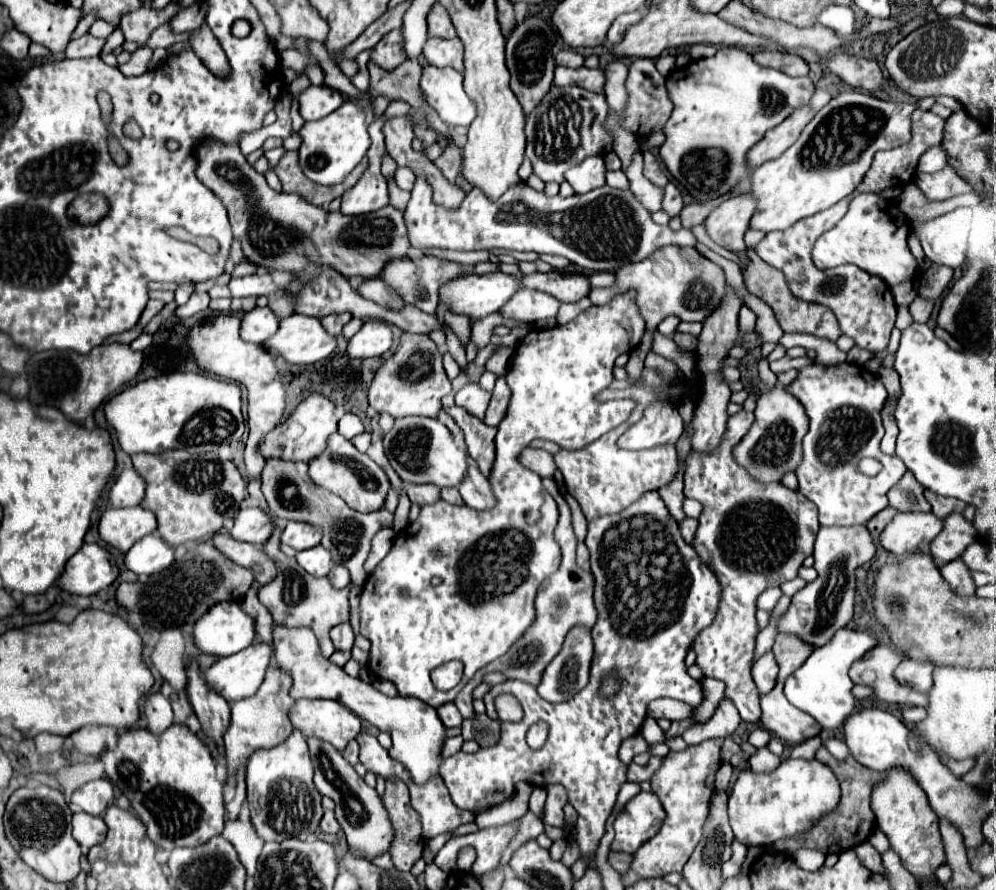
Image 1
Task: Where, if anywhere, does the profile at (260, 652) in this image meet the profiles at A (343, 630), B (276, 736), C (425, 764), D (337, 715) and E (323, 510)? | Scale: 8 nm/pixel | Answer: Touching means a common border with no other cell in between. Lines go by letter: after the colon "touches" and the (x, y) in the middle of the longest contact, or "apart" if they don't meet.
A: apart
B: touches (257, 689)
C: touches (272, 654)
D: apart
E: apart

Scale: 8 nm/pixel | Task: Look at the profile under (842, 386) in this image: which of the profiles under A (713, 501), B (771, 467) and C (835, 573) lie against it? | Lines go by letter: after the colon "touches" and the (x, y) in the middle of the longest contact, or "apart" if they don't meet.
A: touches (813, 504)
B: touches (808, 423)
C: touches (842, 525)

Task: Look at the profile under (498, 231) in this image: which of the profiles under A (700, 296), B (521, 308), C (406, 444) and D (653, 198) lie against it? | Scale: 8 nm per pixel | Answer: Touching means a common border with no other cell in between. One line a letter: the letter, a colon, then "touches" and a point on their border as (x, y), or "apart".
A: touches (654, 252)
B: apart
C: apart
D: touches (639, 201)

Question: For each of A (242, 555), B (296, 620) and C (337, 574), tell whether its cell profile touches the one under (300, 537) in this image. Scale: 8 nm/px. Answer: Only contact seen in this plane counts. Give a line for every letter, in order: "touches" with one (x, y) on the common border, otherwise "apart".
A: apart
B: touches (280, 533)
C: apart

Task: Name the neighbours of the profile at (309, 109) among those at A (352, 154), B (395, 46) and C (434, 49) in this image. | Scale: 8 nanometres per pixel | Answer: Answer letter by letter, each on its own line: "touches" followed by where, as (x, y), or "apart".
A: touches (328, 114)
B: apart
C: apart

